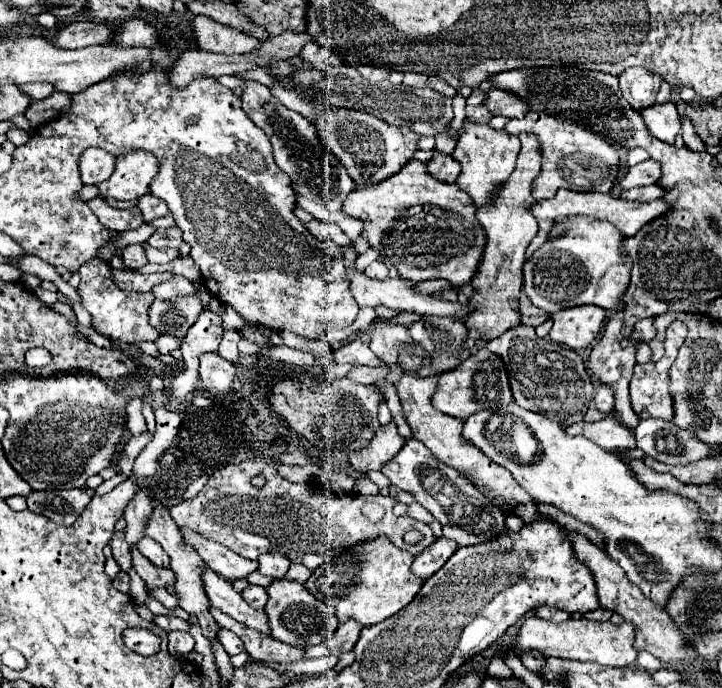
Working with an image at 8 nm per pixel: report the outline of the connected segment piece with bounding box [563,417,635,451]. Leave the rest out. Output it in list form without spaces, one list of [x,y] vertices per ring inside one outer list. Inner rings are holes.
[[[607,417],[603,421],[597,423],[575,423],[571,427],[563,427],[567,435],[583,435],[587,439],[591,439],[593,443],[597,443],[601,449],[605,451],[615,451],[615,449],[633,449],[635,447],[635,435],[633,431],[629,431],[627,427],[623,427],[621,423],[617,423],[615,419]]]

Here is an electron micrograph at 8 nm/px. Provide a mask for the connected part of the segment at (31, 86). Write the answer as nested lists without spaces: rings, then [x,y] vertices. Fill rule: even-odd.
[[[27,83],[21,87],[23,93],[27,93],[31,99],[45,99],[49,97],[55,89],[53,85],[47,85],[47,83]]]

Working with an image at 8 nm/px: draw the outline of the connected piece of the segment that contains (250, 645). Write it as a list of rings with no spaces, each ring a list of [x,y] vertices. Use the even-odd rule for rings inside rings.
[[[211,609],[213,619],[221,625],[233,631],[237,637],[241,637],[247,653],[257,661],[269,661],[269,663],[295,663],[303,659],[303,649],[293,645],[283,645],[281,641],[275,641],[271,635],[263,635],[255,629],[247,629],[245,625],[239,625],[239,621],[227,617],[219,609]]]

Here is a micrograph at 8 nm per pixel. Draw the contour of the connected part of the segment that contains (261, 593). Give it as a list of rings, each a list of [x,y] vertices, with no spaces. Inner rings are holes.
[[[247,585],[243,591],[241,591],[241,597],[255,609],[263,609],[265,607],[265,601],[267,601],[267,591],[259,585]]]

